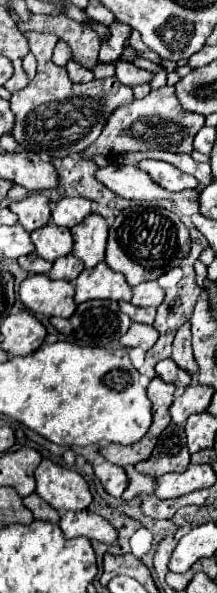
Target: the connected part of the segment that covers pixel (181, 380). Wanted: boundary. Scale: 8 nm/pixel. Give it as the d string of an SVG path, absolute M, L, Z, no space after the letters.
M171 358L161 360L161 362L155 366L155 372L157 372L157 376L159 376L163 382L175 384L177 388L185 388L185 386L191 384L189 374L185 374L185 370L177 370L177 366L173 366L173 360L171 360Z

